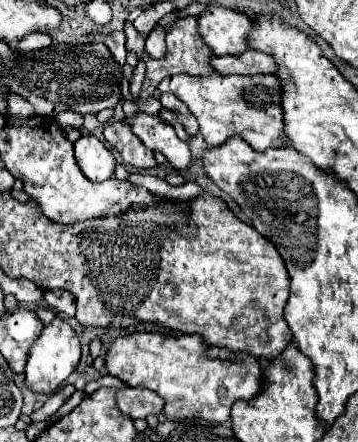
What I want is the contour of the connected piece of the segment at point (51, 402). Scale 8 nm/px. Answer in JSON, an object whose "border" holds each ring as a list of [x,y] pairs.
{"border":[[[71,384],[63,386],[57,394],[53,394],[51,398],[47,398],[47,402],[31,414],[31,420],[39,422],[39,420],[47,420],[47,418],[51,418],[51,416],[53,416],[53,414],[63,406],[65,398],[69,398],[73,392],[75,392],[75,386],[71,386]]]}

